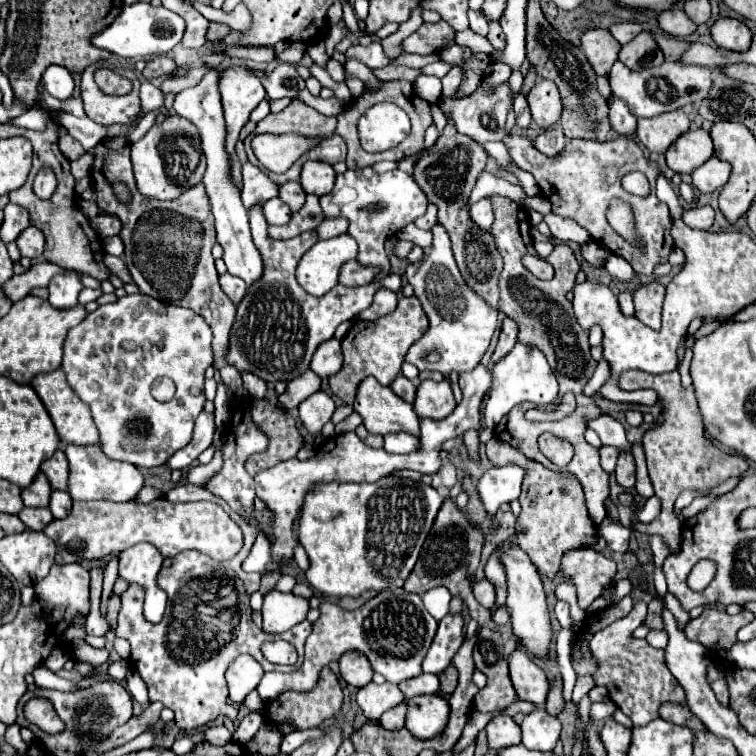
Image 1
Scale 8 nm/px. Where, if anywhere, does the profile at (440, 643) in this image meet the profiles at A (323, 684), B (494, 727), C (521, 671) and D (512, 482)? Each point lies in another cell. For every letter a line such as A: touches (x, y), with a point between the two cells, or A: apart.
A: apart
B: apart
C: apart
D: apart

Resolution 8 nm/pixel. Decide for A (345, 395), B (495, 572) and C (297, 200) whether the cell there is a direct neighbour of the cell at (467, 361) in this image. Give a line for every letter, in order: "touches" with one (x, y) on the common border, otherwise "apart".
A: touches (424, 331)
B: apart
C: apart

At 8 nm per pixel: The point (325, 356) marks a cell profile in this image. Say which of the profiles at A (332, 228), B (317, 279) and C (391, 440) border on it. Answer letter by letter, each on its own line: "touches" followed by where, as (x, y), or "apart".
A: apart
B: apart
C: apart

